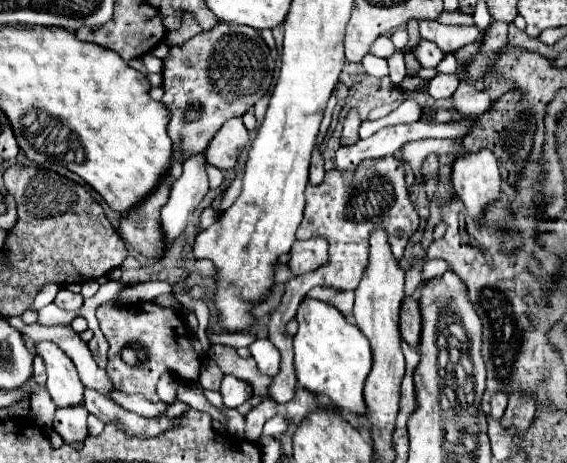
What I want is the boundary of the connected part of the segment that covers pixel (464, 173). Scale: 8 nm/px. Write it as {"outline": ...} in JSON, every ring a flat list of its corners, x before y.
{"outline":[[482,148,478,152,466,152,456,158,452,164,452,184,470,216,482,216,484,206,496,200,502,190,494,152]]}

